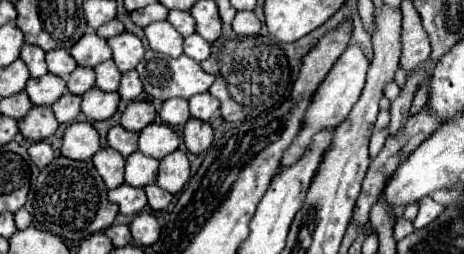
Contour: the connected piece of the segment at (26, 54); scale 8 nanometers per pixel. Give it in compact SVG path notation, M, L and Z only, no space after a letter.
M25 44L21 48L21 60L27 64L31 76L39 78L39 76L45 76L47 74L47 66L45 66L45 52L39 50L37 46L31 46L31 44Z

